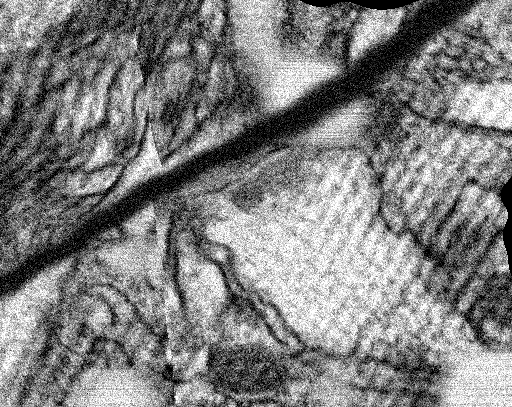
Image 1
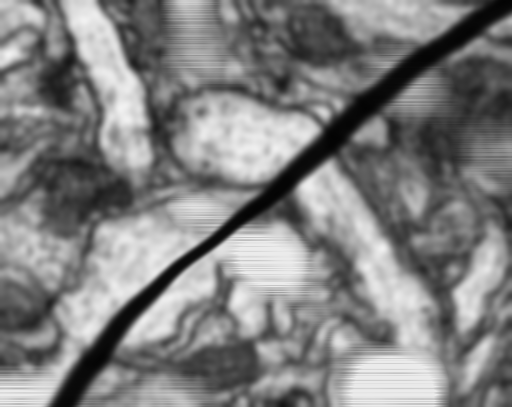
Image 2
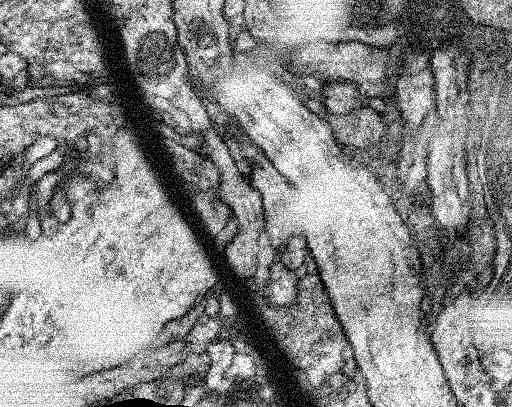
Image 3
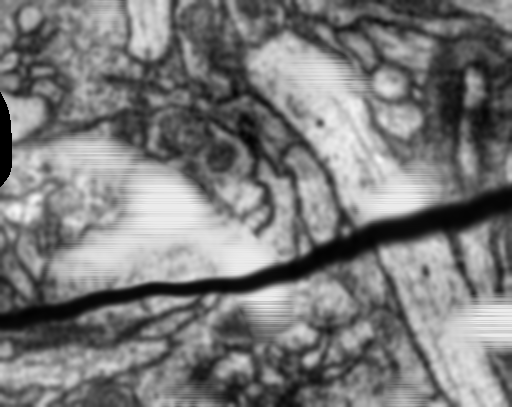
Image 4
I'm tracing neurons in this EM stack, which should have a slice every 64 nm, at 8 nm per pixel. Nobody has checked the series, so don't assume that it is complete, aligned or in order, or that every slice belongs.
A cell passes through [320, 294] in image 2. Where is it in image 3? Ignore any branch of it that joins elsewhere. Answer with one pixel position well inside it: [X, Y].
[282, 285]

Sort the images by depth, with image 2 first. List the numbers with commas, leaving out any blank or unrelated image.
2, 1, 4, 3

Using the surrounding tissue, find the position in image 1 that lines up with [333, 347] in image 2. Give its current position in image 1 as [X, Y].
[108, 323]

